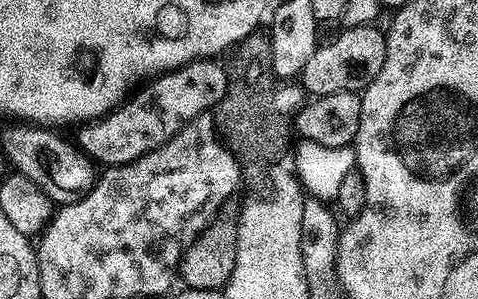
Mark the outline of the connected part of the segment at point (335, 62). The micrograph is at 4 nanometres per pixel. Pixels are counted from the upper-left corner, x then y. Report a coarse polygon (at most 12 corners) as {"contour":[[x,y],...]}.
{"contour":[[354,26],[319,44],[300,85],[362,91],[384,65],[385,32]]}

